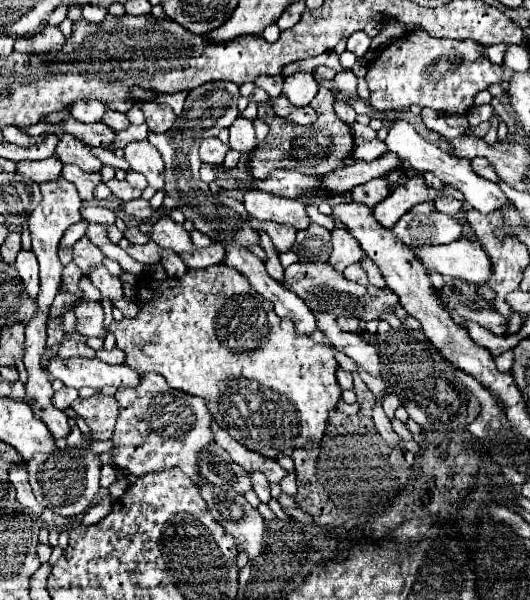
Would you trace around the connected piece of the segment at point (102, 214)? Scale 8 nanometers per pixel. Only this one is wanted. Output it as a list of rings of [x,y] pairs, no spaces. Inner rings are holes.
[[[82,202],[81,214],[85,219],[89,219],[89,222],[101,223],[105,225],[105,227],[115,225],[116,215],[114,212],[101,206]],[[89,211],[91,211],[91,213],[89,213]]]

